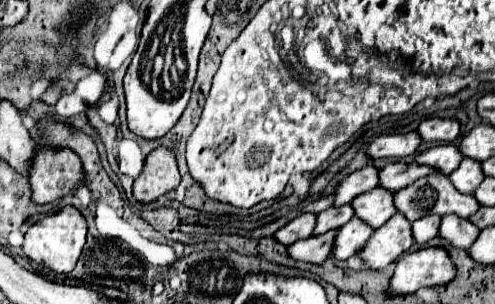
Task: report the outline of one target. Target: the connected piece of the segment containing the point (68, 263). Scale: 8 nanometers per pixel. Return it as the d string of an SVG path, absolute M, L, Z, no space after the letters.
M67 205L61 211L57 211L53 215L47 215L41 221L37 221L33 227L29 227L29 231L25 233L23 251L31 261L43 263L51 271L71 273L77 265L77 259L79 259L81 251L83 251L85 235L87 235L87 221L85 221L83 213L77 207Z

